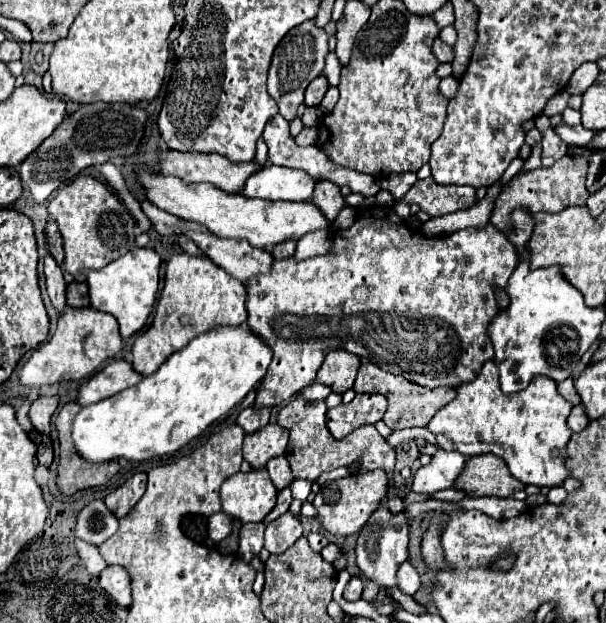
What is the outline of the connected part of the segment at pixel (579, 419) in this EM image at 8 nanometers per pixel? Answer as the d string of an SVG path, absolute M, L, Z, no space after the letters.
M581 405L573 407L573 411L571 411L569 419L567 419L569 429L571 429L573 433L581 433L581 431L587 427L587 423L589 423L589 419L587 419L587 415L585 415L583 407L581 407Z

